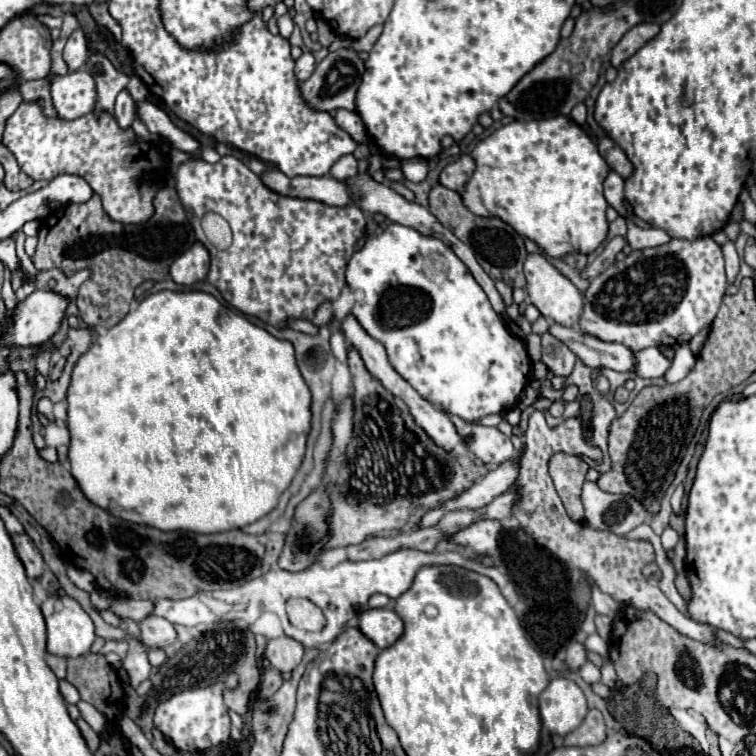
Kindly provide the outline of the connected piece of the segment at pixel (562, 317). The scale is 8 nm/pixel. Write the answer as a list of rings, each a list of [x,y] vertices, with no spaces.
[[[530,253],[526,257],[526,263],[524,263],[524,275],[526,275],[526,289],[528,289],[528,295],[530,295],[530,301],[536,305],[536,309],[544,315],[544,317],[550,317],[554,319],[556,323],[564,325],[564,327],[576,327],[578,325],[578,319],[580,319],[580,313],[582,313],[582,295],[580,291],[576,289],[576,285],[564,277],[544,255],[540,253]]]

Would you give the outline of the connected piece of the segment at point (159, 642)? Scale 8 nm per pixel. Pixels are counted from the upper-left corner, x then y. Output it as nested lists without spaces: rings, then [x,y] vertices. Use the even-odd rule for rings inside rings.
[[[146,617],[138,625],[140,625],[142,641],[150,649],[168,649],[168,647],[176,645],[176,641],[178,641],[178,635],[176,635],[174,625],[168,623],[166,619]]]

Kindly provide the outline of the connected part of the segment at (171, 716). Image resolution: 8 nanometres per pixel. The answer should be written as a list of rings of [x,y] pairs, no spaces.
[[[230,675],[230,681],[199,687],[198,689],[184,689],[172,695],[168,701],[162,701],[154,711],[154,727],[164,733],[164,737],[178,749],[190,753],[204,753],[210,747],[226,743],[230,739],[230,717],[228,709],[222,699],[224,687],[236,687],[236,675]]]

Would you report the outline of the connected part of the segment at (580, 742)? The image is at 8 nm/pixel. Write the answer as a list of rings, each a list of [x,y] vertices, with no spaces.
[[[590,709],[582,725],[564,737],[564,745],[578,745],[578,747],[600,745],[604,739],[606,739],[606,725],[602,713],[598,709]]]

